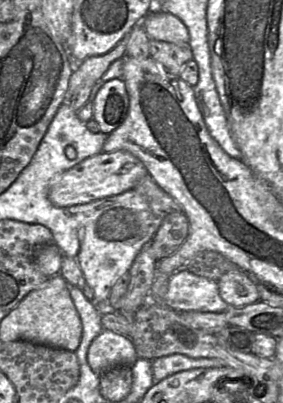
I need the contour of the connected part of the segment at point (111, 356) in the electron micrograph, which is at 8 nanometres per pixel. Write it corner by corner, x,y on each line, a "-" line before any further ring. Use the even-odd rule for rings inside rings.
103,329
94,338
87,352
87,362
98,375
113,367
130,367
137,359
131,339
108,329

